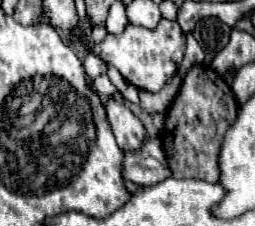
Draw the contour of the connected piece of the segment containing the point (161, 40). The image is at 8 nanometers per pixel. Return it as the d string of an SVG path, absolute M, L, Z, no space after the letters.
M161 19L155 29L137 27L137 25L127 23L123 33L107 35L101 43L95 45L93 53L99 55L109 65L113 65L125 77L127 83L135 85L137 89L157 93L177 73L177 65L183 61L185 45L187 45L185 33L181 31L179 23Z

